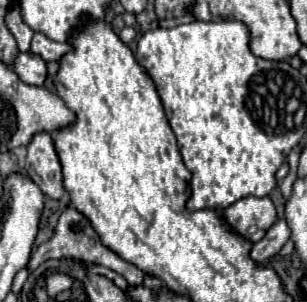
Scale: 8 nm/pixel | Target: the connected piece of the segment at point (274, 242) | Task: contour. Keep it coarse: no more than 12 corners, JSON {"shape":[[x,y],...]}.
{"shape":[[276,220],[260,242],[250,248],[250,258],[262,262],[274,256],[290,238],[284,220]]}

